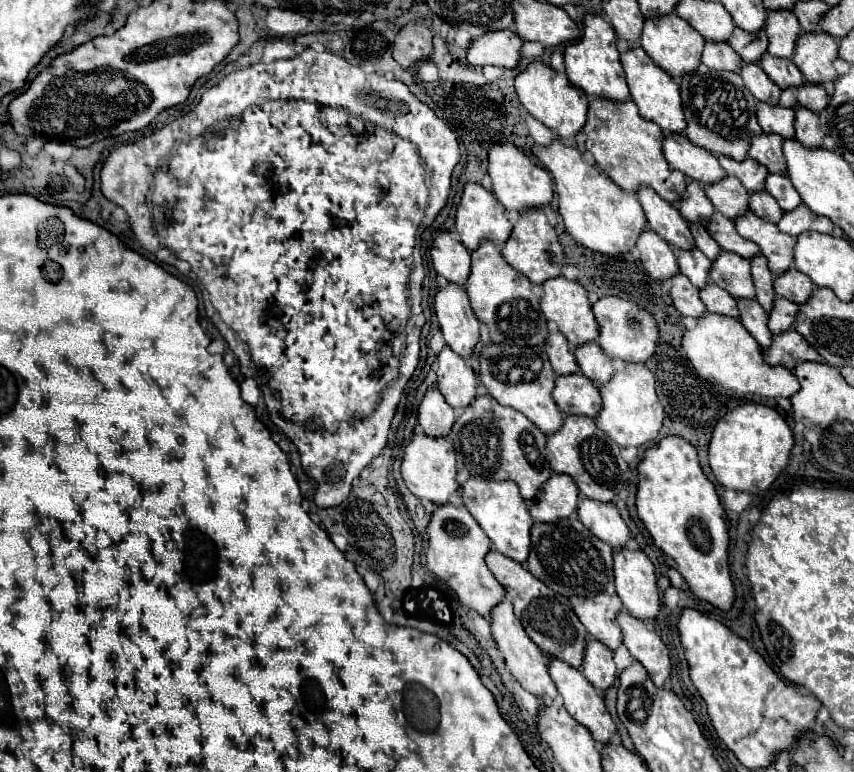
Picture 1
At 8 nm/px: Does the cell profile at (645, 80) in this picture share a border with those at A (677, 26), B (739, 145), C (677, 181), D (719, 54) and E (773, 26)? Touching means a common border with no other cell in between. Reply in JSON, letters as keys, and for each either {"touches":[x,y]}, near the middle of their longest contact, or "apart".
{"A":{"touches":[655,61]},"B":{"touches":[681,105]},"C":{"touches":[645,117]},"D":"apart","E":"apart"}

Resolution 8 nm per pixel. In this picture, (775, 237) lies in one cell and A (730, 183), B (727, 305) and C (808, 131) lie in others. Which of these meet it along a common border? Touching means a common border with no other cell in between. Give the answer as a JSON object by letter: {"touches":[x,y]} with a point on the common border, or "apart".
{"A":{"touches":[741,214]},"B":"apart","C":"apart"}

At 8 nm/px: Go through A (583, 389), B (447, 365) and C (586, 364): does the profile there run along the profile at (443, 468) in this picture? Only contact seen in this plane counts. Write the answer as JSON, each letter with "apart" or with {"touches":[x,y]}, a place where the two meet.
{"A":"apart","B":"apart","C":"apart"}

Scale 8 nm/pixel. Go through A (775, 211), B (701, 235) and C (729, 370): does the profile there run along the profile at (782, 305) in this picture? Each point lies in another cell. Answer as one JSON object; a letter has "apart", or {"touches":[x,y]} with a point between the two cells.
{"A":"apart","B":"apart","C":"apart"}

